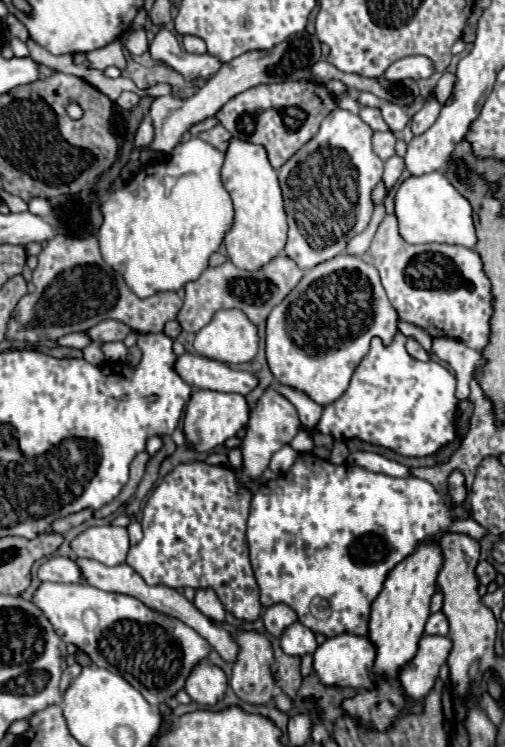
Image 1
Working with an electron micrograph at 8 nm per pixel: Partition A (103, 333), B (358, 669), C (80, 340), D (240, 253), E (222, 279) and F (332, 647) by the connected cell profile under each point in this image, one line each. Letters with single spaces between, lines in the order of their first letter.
A
B F
C
D
E

